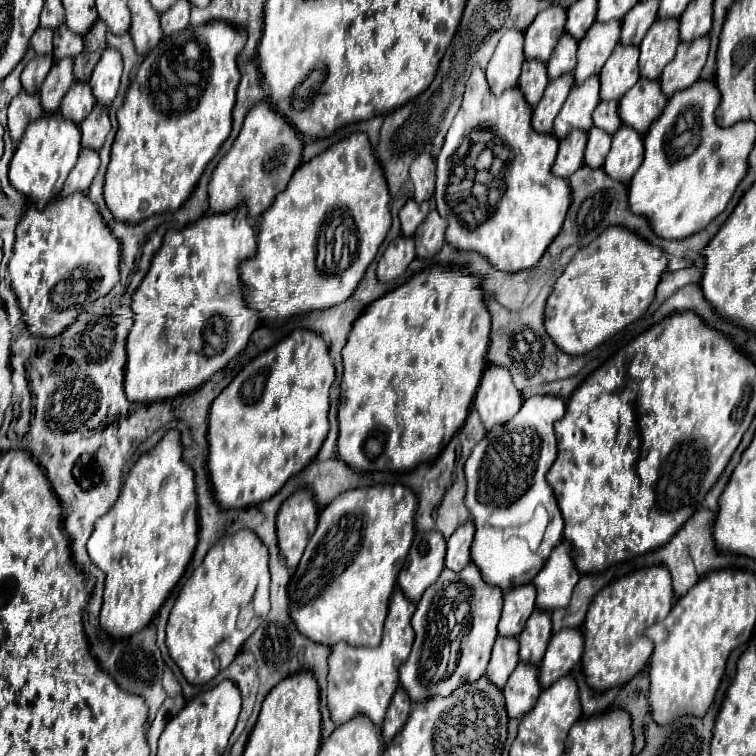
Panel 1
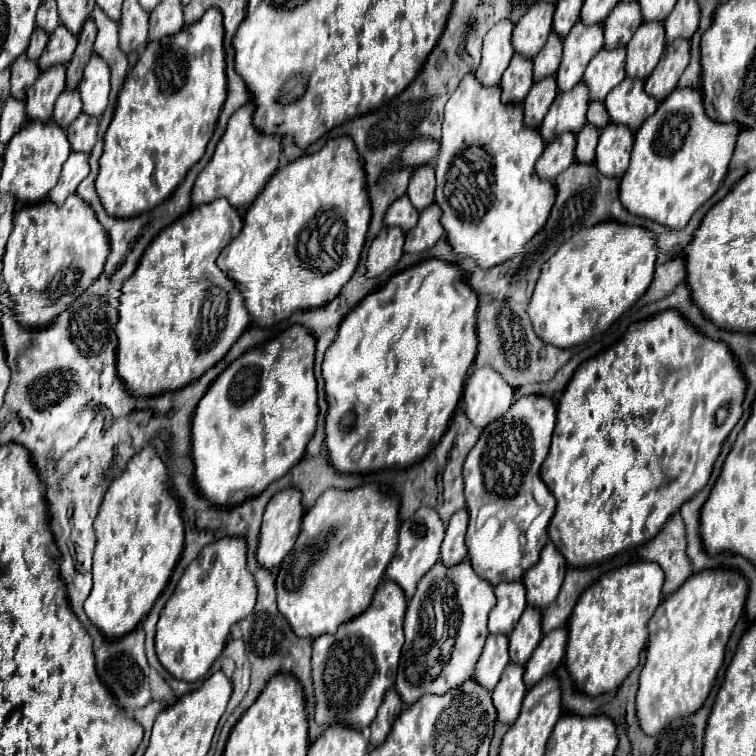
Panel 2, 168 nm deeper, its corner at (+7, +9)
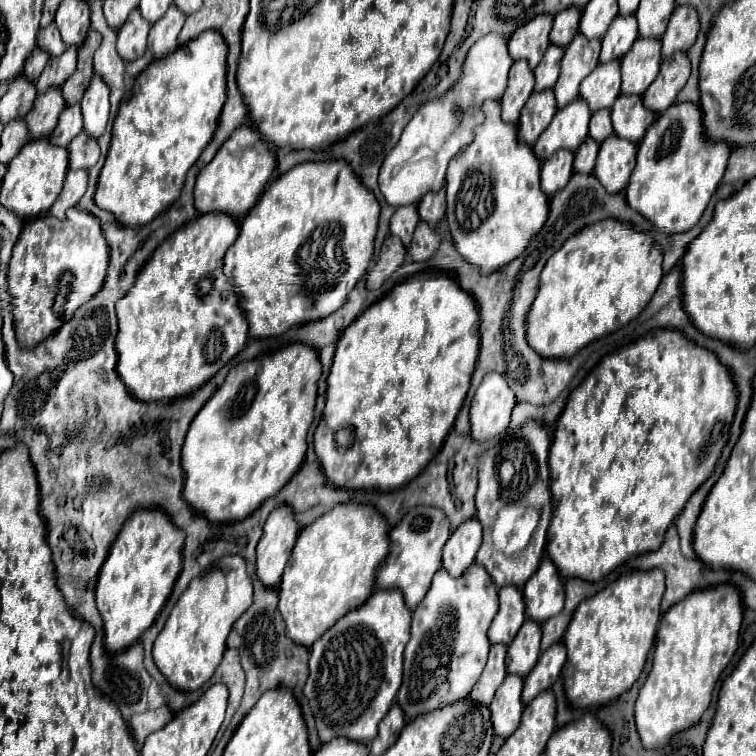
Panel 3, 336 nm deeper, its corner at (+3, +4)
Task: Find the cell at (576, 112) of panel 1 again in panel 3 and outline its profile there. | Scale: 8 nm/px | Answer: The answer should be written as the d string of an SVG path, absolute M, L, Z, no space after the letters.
M575 98L569 106L557 110L557 118L553 118L549 130L545 130L545 134L541 134L533 146L535 156L545 162L563 148L575 152L577 146L587 138L589 120L591 110L587 102L583 98Z

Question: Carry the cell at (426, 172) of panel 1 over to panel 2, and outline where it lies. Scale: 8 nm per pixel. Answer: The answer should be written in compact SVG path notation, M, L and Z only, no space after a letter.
M431 165L415 167L409 187L407 187L407 195L413 203L413 207L417 211L421 211L427 205L431 205L435 201L433 191L435 191L435 169Z

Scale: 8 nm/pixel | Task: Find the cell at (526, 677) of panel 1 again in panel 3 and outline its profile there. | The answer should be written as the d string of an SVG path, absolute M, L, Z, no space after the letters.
M509 674L503 680L503 684L497 688L495 698L489 704L495 736L507 738L519 726L521 710L523 710L521 690L523 690L523 680L515 674Z

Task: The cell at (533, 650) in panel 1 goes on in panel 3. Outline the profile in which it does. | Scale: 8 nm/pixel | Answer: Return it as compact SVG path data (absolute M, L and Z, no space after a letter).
M527 618L521 630L517 632L515 640L509 644L507 660L505 660L507 672L525 678L539 658L541 652L539 642L541 642L541 626Z

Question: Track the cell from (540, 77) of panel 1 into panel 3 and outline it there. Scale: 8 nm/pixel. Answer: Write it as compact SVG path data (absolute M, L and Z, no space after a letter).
M519 60L511 66L509 86L501 98L501 118L505 122L513 122L513 124L519 122L521 108L525 106L527 98L533 92L533 82L535 82L533 72L529 70L525 60Z

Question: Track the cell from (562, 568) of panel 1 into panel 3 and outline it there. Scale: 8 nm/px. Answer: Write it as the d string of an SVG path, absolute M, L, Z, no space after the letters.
M543 558L539 570L525 584L523 602L527 618L539 624L545 622L545 618L561 612L561 606L565 602L563 582L549 558Z

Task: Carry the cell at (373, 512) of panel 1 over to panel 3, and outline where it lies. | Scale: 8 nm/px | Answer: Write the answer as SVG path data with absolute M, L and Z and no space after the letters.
M337 504L299 532L279 584L279 612L293 642L311 648L349 610L361 606L375 588L381 556L389 552L387 520L369 504Z

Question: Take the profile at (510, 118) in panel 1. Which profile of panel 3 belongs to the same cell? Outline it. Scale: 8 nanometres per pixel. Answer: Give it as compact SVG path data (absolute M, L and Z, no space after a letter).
M489 100L483 104L485 120L473 132L473 142L449 162L447 170L447 224L459 254L473 266L479 266L481 274L493 274L517 256L523 254L529 240L541 230L549 216L549 198L539 188L541 162L529 146L517 142L517 126L503 122L499 102Z

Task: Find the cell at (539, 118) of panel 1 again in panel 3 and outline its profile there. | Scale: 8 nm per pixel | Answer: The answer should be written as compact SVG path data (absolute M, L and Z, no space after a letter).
M553 90L533 92L525 108L521 110L521 120L519 120L519 130L517 130L519 142L533 146L539 134L549 126L555 112L557 112L557 106L553 98Z

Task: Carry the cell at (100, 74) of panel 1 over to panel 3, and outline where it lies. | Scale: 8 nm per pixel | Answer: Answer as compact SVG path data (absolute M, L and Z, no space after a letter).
M93 78L83 100L81 100L85 132L91 138L99 138L105 132L109 118L109 88L101 82L101 78Z

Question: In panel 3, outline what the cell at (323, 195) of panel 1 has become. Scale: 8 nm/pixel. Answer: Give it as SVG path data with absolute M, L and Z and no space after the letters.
M303 162L303 164L293 166L289 172L281 174L279 178L275 178L271 182L271 186L259 198L257 206L253 206L253 210L243 220L239 238L235 240L235 244L225 254L223 270L225 270L225 274L231 272L229 278L235 286L235 292L239 294L239 308L243 310L245 320L249 324L249 334L253 338L281 336L283 332L287 332L293 326L299 326L299 324L305 324L305 322L315 322L319 318L327 318L329 314L333 314L333 310L341 308L341 304L345 304L349 290L353 290L357 280L367 272L367 268L371 264L373 238L375 238L375 232L377 232L377 218L379 218L379 202L375 200L373 192L361 188L361 184L357 182L357 178L353 178L353 172L349 170L349 166L345 162Z

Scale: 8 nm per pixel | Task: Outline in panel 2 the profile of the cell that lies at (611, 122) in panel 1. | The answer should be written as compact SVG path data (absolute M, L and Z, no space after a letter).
M591 101L587 111L587 121L591 125L597 125L597 129L603 129L609 123L609 113L601 101Z

